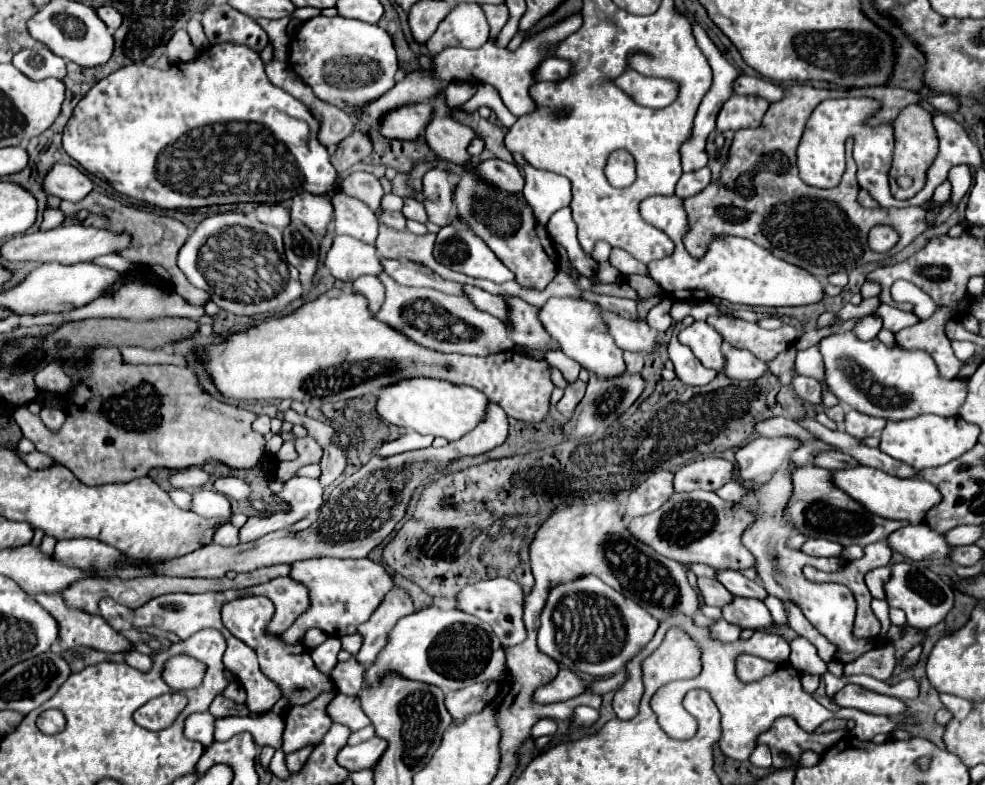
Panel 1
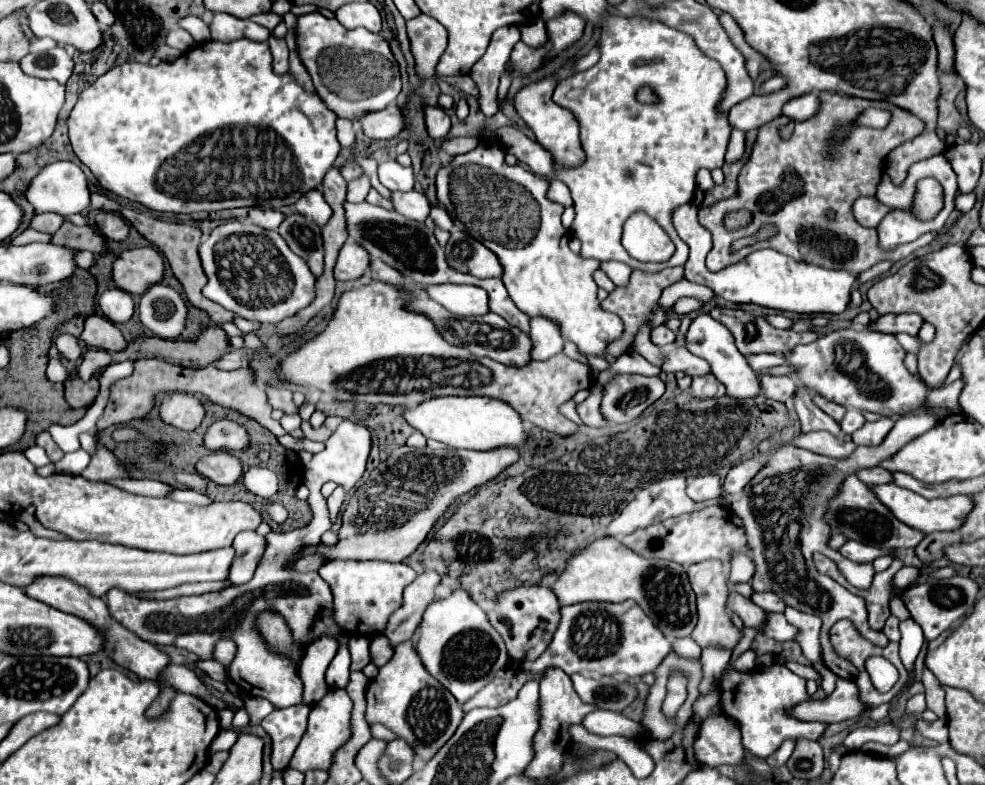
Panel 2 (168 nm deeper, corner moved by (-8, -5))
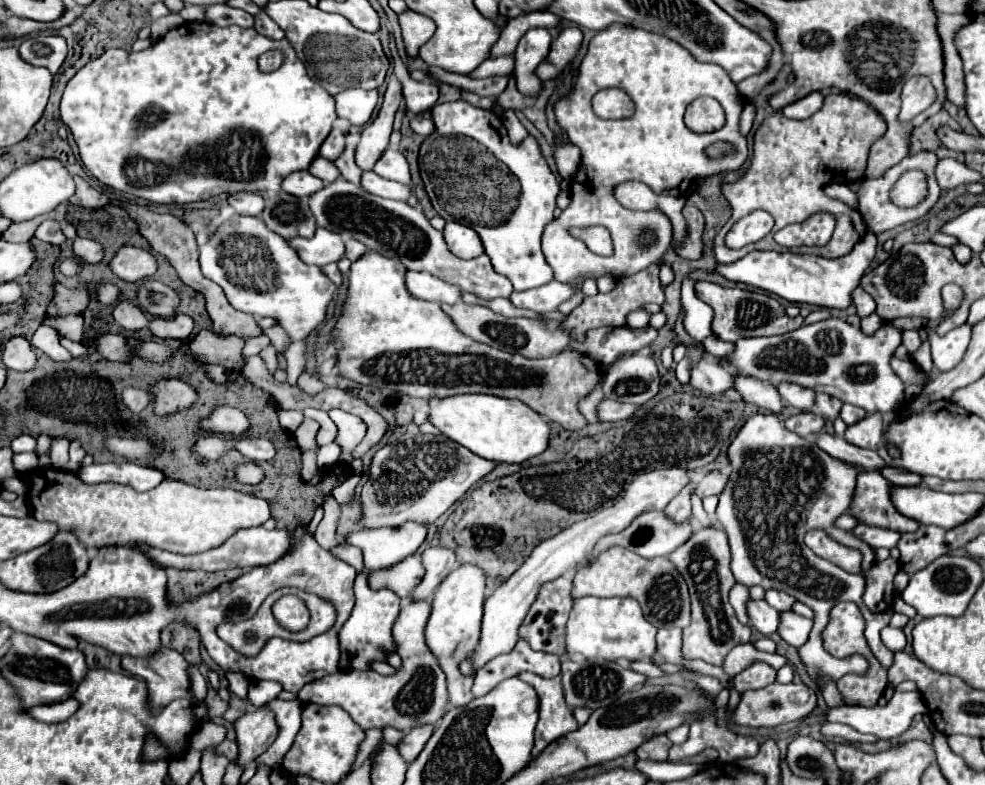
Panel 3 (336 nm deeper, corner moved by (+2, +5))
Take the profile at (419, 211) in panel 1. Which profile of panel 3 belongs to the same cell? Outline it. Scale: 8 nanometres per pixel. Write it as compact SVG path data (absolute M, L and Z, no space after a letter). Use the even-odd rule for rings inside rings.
M376 172L362 174L362 188L366 188L374 196L390 198L390 200L404 200L406 202L412 196L412 188L408 184L380 178Z

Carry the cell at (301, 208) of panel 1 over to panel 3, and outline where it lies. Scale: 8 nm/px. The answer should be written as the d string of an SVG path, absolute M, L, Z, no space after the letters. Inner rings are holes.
M294 172L282 182L282 188L284 188L284 192L288 192L296 198L308 198L308 196L316 194L318 190L322 190L324 182L316 176L312 176L310 172ZM302 174L306 174L306 176L302 176Z

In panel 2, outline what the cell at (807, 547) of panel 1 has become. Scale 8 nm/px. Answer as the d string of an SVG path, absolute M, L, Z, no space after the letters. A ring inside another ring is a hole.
M850 540L848 544L844 544L840 548L840 552L850 558L850 560L856 560L856 562L874 562L878 556L884 556L884 554L894 554L894 550L884 550L884 548L872 548L868 544L860 544L856 540Z

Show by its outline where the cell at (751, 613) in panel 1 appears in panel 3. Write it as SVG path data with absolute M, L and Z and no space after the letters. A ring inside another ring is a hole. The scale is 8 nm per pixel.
M780 612L780 624L778 634L782 640L786 640L790 646L802 646L808 640L812 628L812 620L798 616L794 612Z

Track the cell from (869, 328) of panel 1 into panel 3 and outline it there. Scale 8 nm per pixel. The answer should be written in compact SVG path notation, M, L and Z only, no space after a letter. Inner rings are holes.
M902 330L902 346L906 346L906 350L910 354L916 352L920 348L920 344L922 344L922 340L916 330Z

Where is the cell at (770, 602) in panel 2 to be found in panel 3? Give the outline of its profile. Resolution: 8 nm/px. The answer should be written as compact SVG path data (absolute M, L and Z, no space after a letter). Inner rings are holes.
M766 590L764 600L766 600L772 608L776 608L778 612L782 612L782 610L790 610L790 606L794 604L794 598L790 598L788 594L782 594L780 590Z

